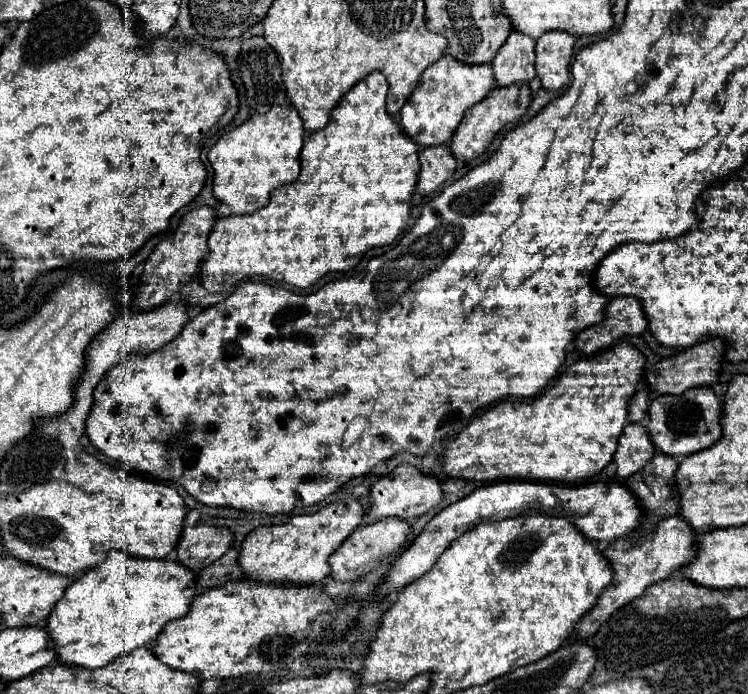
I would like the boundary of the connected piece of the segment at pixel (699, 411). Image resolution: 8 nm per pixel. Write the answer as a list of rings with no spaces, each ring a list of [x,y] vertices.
[[[691,388],[679,396],[657,396],[649,408],[649,438],[655,450],[671,456],[689,456],[711,444],[721,436],[721,398],[711,388]]]

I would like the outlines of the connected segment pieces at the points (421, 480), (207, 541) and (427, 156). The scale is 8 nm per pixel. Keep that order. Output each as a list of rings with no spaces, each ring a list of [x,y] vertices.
[[[401,464],[395,468],[393,476],[383,476],[371,486],[371,504],[367,508],[367,514],[365,514],[365,520],[361,526],[379,522],[389,516],[401,518],[405,522],[413,522],[421,514],[435,508],[441,502],[441,498],[443,498],[443,490],[441,490],[441,482],[437,478],[423,476],[415,466]]]
[[[191,526],[183,528],[177,542],[177,562],[185,568],[199,572],[207,564],[219,560],[233,544],[233,534],[227,528]]]
[[[449,146],[421,148],[419,164],[421,164],[421,168],[419,168],[415,192],[421,196],[435,192],[455,172],[455,158],[453,158]]]

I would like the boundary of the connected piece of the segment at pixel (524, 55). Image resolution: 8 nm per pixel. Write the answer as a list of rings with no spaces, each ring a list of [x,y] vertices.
[[[511,32],[497,56],[491,60],[491,66],[497,88],[531,82],[535,78],[535,40]]]

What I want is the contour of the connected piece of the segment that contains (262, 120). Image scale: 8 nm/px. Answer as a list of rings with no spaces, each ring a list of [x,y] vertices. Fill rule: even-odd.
[[[291,104],[275,106],[265,114],[253,114],[241,126],[225,132],[207,154],[215,172],[213,196],[227,204],[233,214],[253,214],[263,208],[271,190],[297,180],[303,132],[303,122]]]

